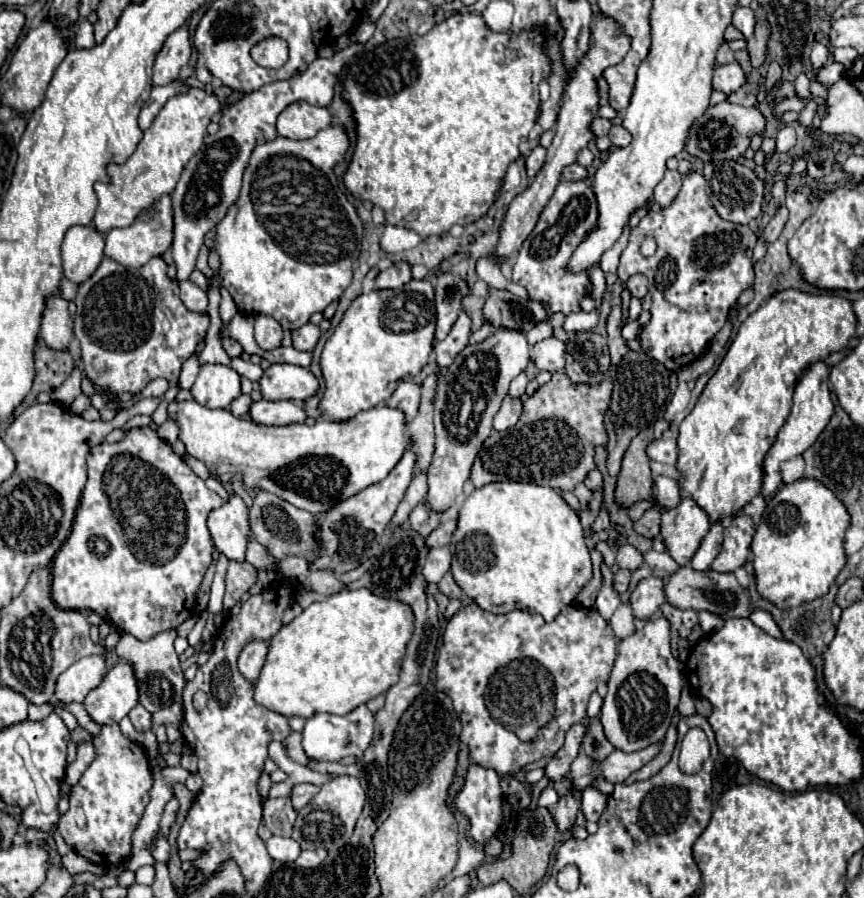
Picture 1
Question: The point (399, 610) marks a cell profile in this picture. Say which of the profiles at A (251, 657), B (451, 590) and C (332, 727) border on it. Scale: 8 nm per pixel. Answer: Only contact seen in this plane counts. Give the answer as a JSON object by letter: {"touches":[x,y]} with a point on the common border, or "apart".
{"A":{"touches":[264,661]},"B":"apart","C":{"touches":[335,714]}}

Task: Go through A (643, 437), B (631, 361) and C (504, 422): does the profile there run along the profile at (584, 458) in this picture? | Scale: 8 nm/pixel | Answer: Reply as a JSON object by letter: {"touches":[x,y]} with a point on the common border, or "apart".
{"A":"apart","B":{"touches":[611,397]},"C":{"touches":[515,423]}}

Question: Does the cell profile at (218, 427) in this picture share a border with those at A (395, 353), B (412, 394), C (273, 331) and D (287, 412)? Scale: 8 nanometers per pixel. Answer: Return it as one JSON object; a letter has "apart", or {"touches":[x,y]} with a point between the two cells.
{"A":{"touches":[353,416]},"B":{"touches":[399,410]},"C":"apart","D":{"touches":[273,425]}}

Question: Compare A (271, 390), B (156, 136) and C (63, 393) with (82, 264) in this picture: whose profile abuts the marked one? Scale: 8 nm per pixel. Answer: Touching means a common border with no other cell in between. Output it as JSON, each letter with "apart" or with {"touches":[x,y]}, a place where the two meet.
{"A":"apart","B":{"touches":[97,229]},"C":"apart"}

